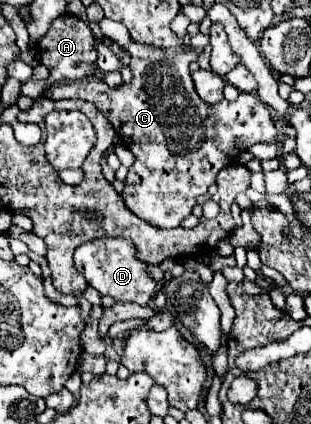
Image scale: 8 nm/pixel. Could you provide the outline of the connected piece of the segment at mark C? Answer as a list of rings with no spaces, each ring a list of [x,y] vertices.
[[[110,23],[110,39],[124,45],[130,53],[132,81],[120,83],[120,87],[108,87],[98,77],[54,83],[40,97],[54,101],[84,99],[106,113],[120,143],[136,157],[124,179],[122,199],[126,207],[158,229],[180,227],[192,213],[198,197],[208,193],[208,187],[228,163],[256,143],[274,143],[278,131],[268,107],[250,93],[240,93],[232,103],[226,99],[218,105],[204,103],[194,91],[188,71],[190,61],[198,59],[192,45],[182,55],[166,55],[162,49],[134,43],[120,23]]]

